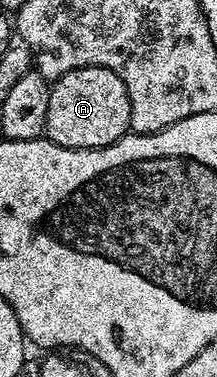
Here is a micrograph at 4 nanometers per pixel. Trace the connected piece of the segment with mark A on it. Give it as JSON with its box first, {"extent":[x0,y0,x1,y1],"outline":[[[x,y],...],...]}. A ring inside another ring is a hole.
{"extent":[45,67,130,149],"outline":[[[104,67],[68,71],[50,86],[45,136],[60,147],[103,149],[125,137],[130,129],[130,100],[126,85]]]}

